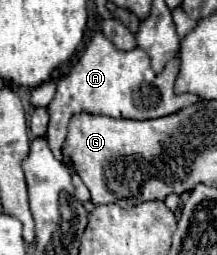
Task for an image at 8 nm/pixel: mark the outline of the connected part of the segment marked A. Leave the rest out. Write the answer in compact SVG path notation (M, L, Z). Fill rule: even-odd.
M95 33L89 41L81 59L71 67L71 71L59 79L57 91L53 101L49 103L49 131L47 141L53 155L67 167L71 161L63 155L63 143L67 135L67 123L75 113L93 113L93 115L107 115L107 117L123 117L123 119L157 119L181 111L183 107L197 103L195 95L183 93L177 95L173 91L175 77L179 73L179 59L171 59L167 69L155 73L151 69L149 57L141 47L135 47L129 53L117 51L109 39L101 33Z

